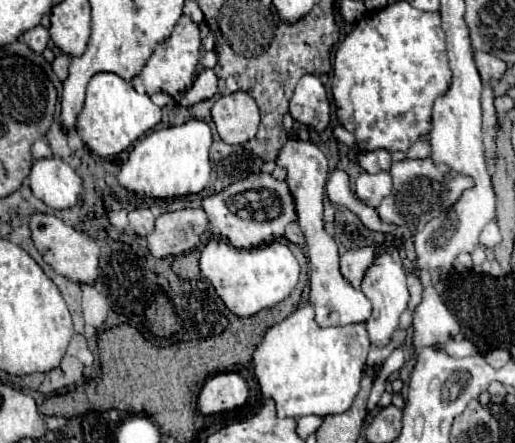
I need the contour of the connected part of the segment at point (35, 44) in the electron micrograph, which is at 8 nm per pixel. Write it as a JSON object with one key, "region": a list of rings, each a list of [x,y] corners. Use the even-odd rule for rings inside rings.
{"region":[[[35,26],[33,30],[25,32],[23,34],[23,42],[37,54],[41,54],[45,48],[47,48],[47,42],[49,42],[49,32],[43,28],[43,26]]]}

